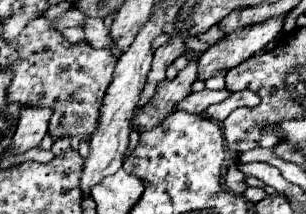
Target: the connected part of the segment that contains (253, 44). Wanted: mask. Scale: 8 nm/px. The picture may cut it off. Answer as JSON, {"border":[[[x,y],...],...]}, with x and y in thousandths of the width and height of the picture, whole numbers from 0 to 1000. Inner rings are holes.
{"border":[[[922,75],[922,93],[869,93],[869,112],[830,112],[830,131],[765,150],[765,168],[739,168],[725,196],[686,215],[647,280],[647,364],[680,374],[699,336],[765,318],[830,262],[922,150],[928,93],[935,75]]]}

